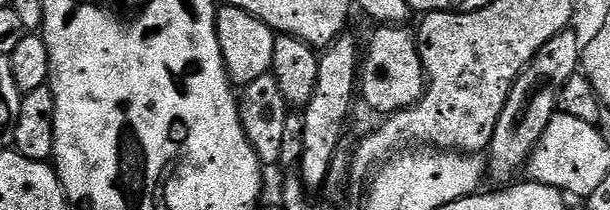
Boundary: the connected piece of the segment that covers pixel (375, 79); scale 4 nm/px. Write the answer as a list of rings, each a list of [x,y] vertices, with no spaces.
[[[381,28],[377,35],[369,42],[369,51],[364,51],[363,61],[359,66],[359,94],[365,97],[365,102],[380,116],[388,116],[405,110],[421,101],[425,92],[425,70],[421,66],[421,58],[417,55],[417,43],[414,35],[405,31],[405,28]]]

